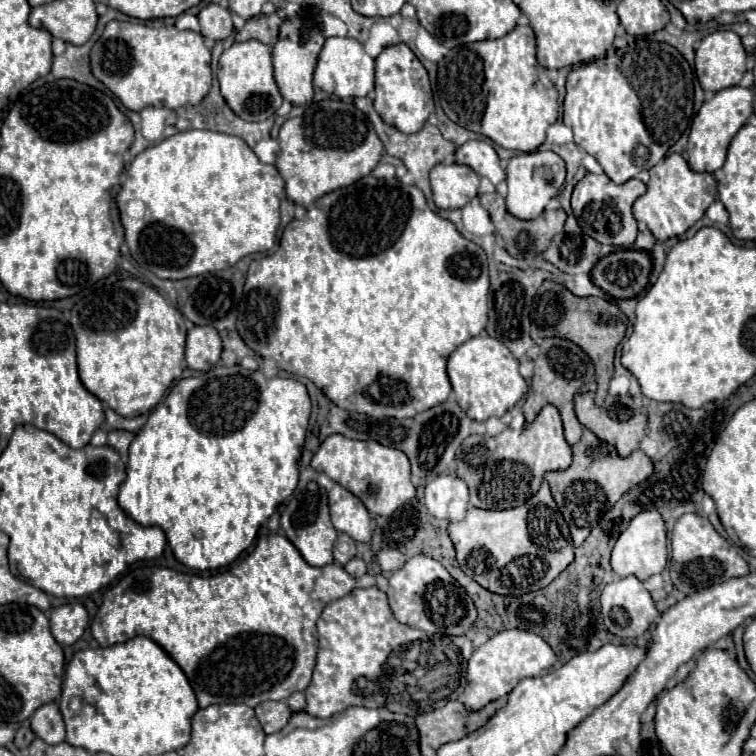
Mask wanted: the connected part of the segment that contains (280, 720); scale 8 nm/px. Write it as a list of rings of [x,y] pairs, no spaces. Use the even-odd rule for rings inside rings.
[[[263,701],[255,708],[257,719],[261,721],[265,733],[275,733],[285,727],[289,719],[289,710],[283,707],[283,701]],[[275,702],[275,703],[271,703]]]

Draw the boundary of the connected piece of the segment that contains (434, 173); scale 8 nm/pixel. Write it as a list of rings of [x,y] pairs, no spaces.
[[[437,163],[431,169],[433,201],[441,209],[459,209],[469,203],[479,189],[479,175],[459,163]]]

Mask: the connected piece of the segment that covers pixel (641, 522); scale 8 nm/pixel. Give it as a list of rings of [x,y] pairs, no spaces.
[[[643,511],[631,519],[627,529],[619,535],[613,553],[611,553],[611,567],[619,577],[635,575],[639,581],[657,575],[667,565],[667,531],[659,511]]]

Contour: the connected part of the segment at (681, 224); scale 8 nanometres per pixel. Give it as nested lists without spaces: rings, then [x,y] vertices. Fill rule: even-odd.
[[[681,153],[667,155],[661,163],[651,167],[649,173],[651,179],[647,183],[647,193],[633,203],[633,215],[637,221],[643,221],[659,241],[683,235],[695,221],[705,215],[707,207],[715,201],[717,181],[713,175],[693,171]]]

